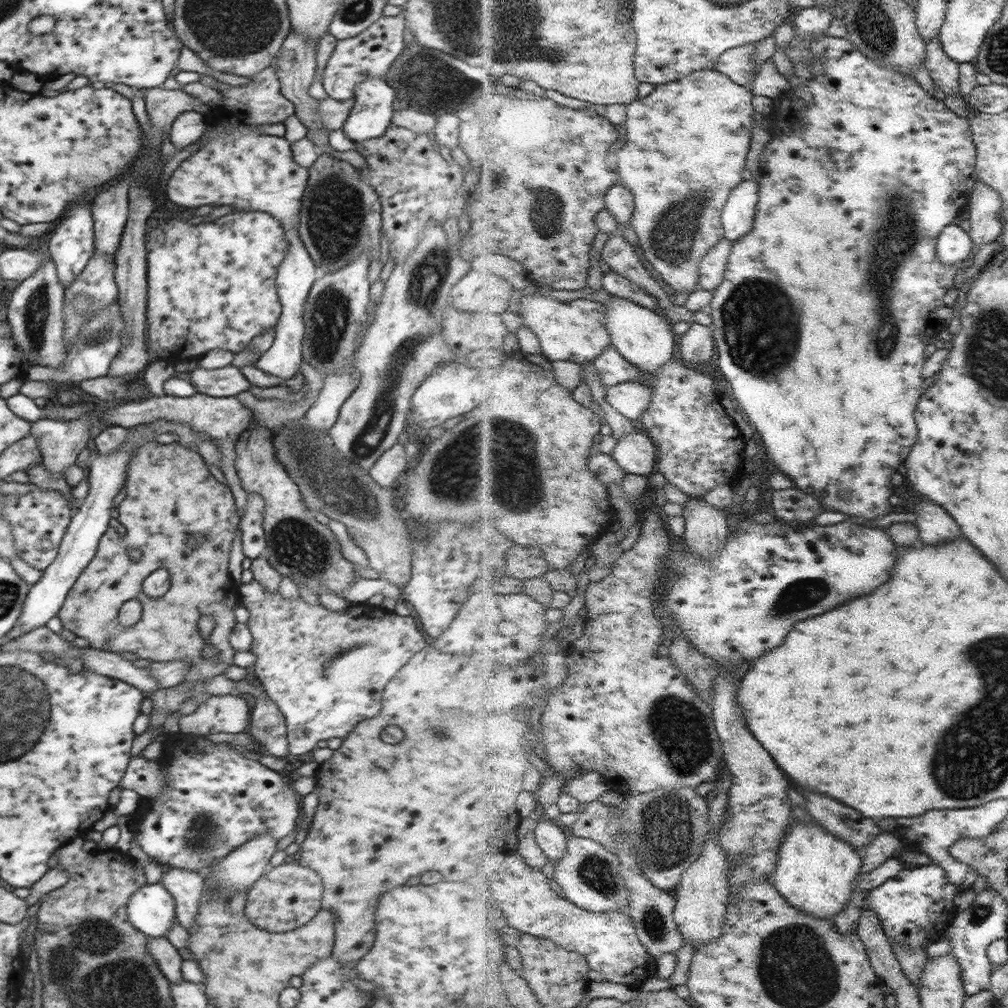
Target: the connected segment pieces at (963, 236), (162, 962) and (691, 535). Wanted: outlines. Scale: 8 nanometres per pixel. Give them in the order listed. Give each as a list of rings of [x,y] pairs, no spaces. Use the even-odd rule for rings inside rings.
[[[948,224],[939,236],[938,246],[935,248],[936,257],[942,264],[962,264],[972,257],[974,246],[970,233],[956,224]]]
[[[149,937],[146,945],[166,979],[171,983],[182,982],[180,966],[182,966],[183,959],[178,949],[166,937]]]
[[[690,495],[690,498],[690,503],[684,509],[687,519],[687,533],[684,536],[686,546],[704,559],[714,561],[722,555],[722,549],[732,533],[726,509],[716,508],[696,495]]]

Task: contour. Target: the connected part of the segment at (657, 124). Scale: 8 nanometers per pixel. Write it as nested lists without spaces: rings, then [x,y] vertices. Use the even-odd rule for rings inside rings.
[[[720,70],[694,71],[675,82],[657,85],[647,97],[627,106],[627,143],[618,152],[617,174],[634,191],[637,211],[633,228],[646,258],[677,294],[700,288],[704,258],[726,237],[723,212],[744,180],[752,148],[752,128],[758,117],[752,87],[738,84]]]

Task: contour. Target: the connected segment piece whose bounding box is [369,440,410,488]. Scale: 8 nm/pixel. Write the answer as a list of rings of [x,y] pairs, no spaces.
[[[401,440],[382,453],[382,456],[370,468],[369,473],[380,486],[393,488],[396,478],[407,470],[409,464],[410,457],[406,455],[403,440]]]

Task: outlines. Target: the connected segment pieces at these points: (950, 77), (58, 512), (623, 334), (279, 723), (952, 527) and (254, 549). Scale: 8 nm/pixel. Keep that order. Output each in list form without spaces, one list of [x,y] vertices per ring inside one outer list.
[[[939,37],[932,38],[926,42],[927,58],[925,66],[928,68],[931,78],[936,88],[947,94],[947,100],[950,97],[958,95],[959,92],[959,63],[952,60],[946,52],[943,45],[940,44]]]
[[[33,487],[25,494],[4,496],[5,508],[2,518],[10,523],[14,536],[14,549],[19,558],[38,570],[44,570],[56,558],[70,524],[70,505],[62,492]]]
[[[612,296],[608,306],[608,328],[612,335],[613,346],[616,346],[628,362],[646,374],[660,375],[674,353],[679,351],[674,336],[674,326],[664,313],[646,308],[629,299]]]
[[[268,695],[255,700],[247,729],[255,741],[254,748],[262,745],[271,756],[284,759],[289,754],[284,716]]]
[[[928,498],[918,506],[918,526],[926,546],[938,547],[938,544],[954,542],[962,536],[962,529],[955,517]]]
[[[246,491],[246,497],[248,497],[247,506],[245,509],[245,514],[240,517],[240,522],[238,528],[242,531],[242,551],[244,555],[248,558],[255,559],[258,556],[263,556],[266,553],[266,537],[264,537],[264,529],[263,529],[263,503],[262,498],[260,496],[256,496],[256,500],[254,500],[254,496],[247,496],[248,492]]]

